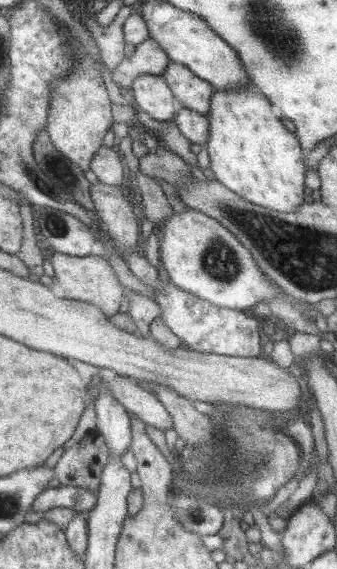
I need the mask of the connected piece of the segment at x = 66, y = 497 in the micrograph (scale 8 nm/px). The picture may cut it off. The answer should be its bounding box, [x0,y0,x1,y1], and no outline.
[31,484,97,514]

